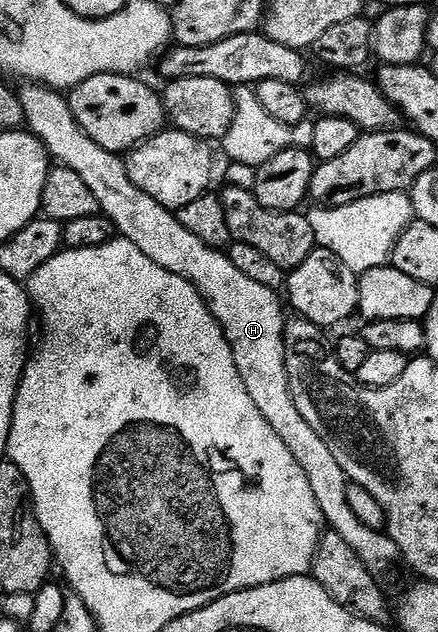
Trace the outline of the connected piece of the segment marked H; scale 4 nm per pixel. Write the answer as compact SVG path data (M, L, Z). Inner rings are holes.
M24 83L18 89L17 95L21 102L26 127L43 143L47 155L56 165L73 170L73 174L79 175L81 182L85 182L85 186L89 186L89 190L93 190L93 198L97 198L100 213L111 221L116 233L122 239L133 242L133 246L137 246L137 250L141 250L141 254L145 254L145 258L153 258L153 262L157 262L157 266L165 266L165 270L185 278L203 295L207 309L213 314L213 318L217 318L217 322L233 350L233 358L237 370L241 374L241 382L245 382L245 390L249 390L249 398L253 398L253 406L257 406L257 410L261 410L261 418L265 418L265 422L269 422L269 426L273 428L277 438L281 438L281 442L285 442L289 454L293 454L293 458L301 466L301 470L305 470L305 478L309 478L309 486L313 486L313 498L317 498L317 506L321 506L324 525L330 531L341 534L341 538L345 538L345 543L353 549L353 554L357 554L357 558L361 558L361 562L365 562L367 569L374 572L376 577L383 578L383 575L390 570L391 563L400 559L399 547L397 542L393 542L391 536L387 535L386 531L369 530L369 526L365 526L357 518L357 514L353 514L347 497L349 481L345 470L341 470L341 462L337 462L337 458L333 458L333 450L329 450L329 446L325 446L325 442L321 442L321 434L317 434L317 430L313 430L313 426L309 426L309 422L305 422L305 418L301 418L301 410L297 410L297 402L293 402L293 394L289 390L289 374L285 366L285 350L287 349L283 341L285 315L283 316L284 301L281 299L280 293L269 286L261 286L257 282L252 282L246 274L241 274L241 270L237 270L237 266L233 266L230 255L226 251L205 246L205 242L201 242L201 238L197 238L195 234L189 234L189 230L185 230L185 226L181 226L178 215L172 209L161 206L161 202L149 198L149 194L145 194L145 190L133 186L127 173L124 157L97 146L97 142L93 142L93 138L89 138L89 134L85 134L85 130L81 130L77 118L73 118L70 99L62 91Z

